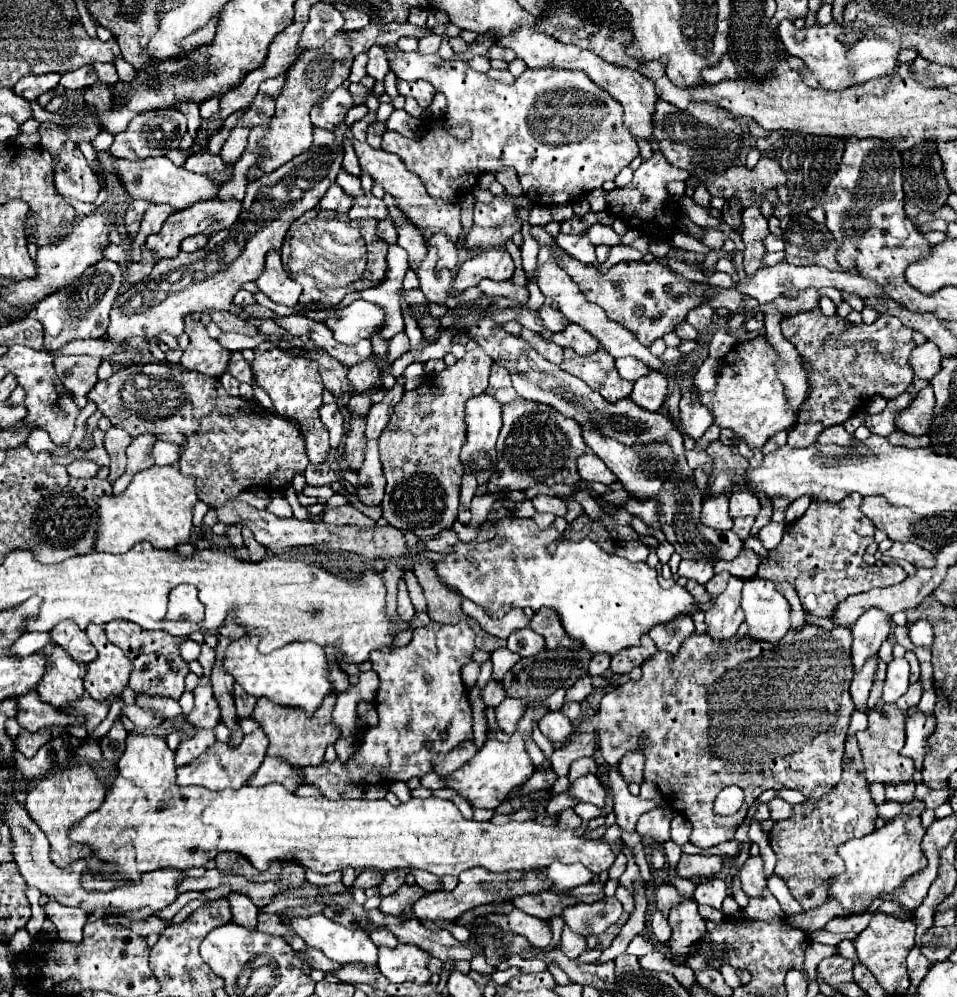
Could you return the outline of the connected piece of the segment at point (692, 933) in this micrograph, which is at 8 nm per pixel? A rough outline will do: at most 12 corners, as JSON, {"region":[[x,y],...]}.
{"region":[[693,898],[671,908],[669,948],[675,958],[705,936]]}

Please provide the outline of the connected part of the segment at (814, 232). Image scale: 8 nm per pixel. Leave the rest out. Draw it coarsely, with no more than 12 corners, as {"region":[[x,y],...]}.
{"region":[[805,214],[781,218],[789,264],[841,270],[839,244]]}

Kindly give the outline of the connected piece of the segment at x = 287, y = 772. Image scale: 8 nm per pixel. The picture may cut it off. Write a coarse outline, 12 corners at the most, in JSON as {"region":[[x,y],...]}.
{"region":[[265,758],[249,784],[283,784],[293,792],[301,784],[299,768],[281,758]]}

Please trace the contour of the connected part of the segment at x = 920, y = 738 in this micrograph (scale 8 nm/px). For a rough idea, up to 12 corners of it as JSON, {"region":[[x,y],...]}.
{"region":[[933,714],[907,716],[907,742],[901,754],[923,770]]}

